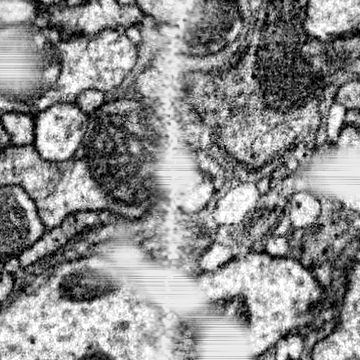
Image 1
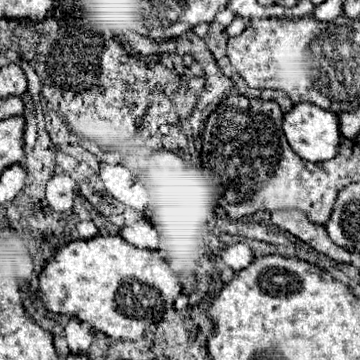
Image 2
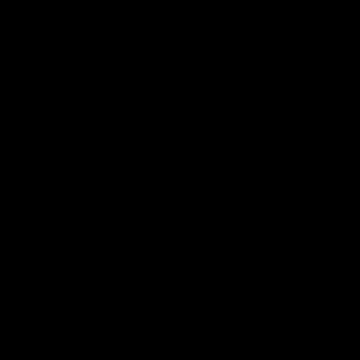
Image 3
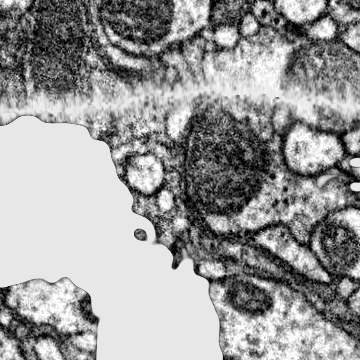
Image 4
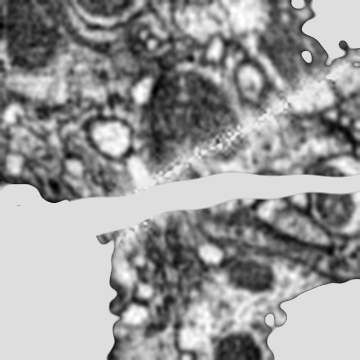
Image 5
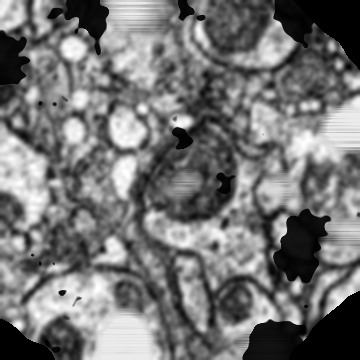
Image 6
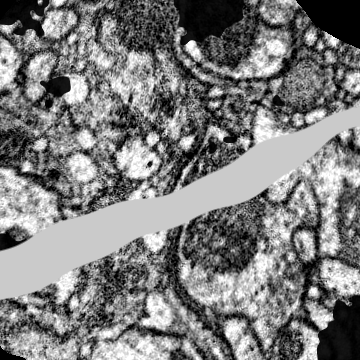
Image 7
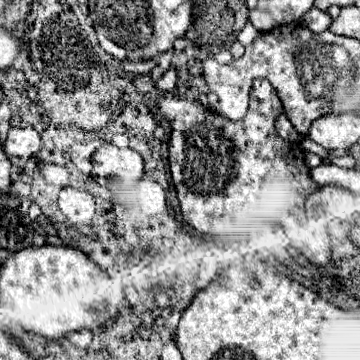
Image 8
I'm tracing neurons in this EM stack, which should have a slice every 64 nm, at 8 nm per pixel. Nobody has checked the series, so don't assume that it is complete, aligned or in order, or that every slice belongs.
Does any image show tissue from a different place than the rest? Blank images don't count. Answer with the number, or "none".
none

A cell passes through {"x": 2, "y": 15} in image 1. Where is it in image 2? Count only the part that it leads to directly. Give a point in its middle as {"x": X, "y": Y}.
{"x": 354, "y": 7}

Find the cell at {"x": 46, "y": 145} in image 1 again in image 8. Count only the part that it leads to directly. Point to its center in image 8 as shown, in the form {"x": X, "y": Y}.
{"x": 339, "y": 132}

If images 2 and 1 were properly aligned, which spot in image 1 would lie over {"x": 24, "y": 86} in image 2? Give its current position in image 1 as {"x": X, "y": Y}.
{"x": 341, "y": 102}

